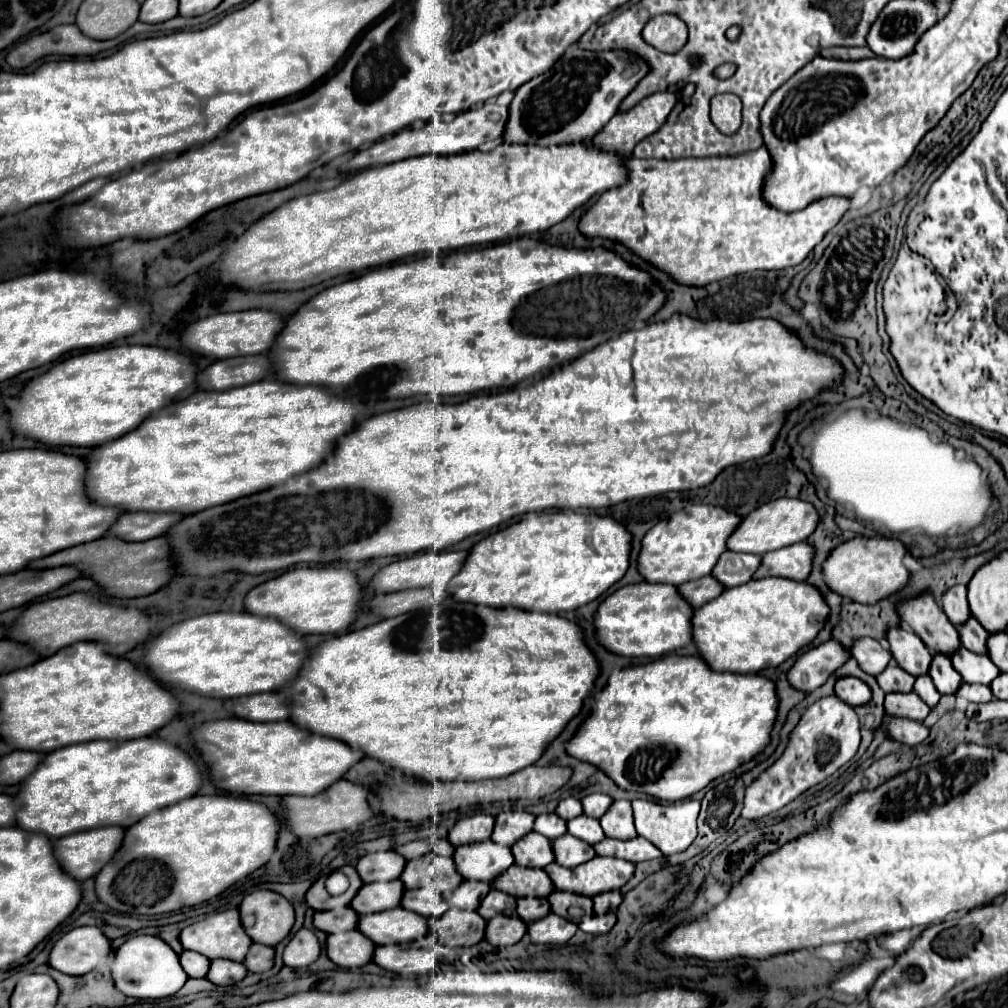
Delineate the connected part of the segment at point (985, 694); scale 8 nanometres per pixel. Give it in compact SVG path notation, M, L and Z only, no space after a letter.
M962 683L960 691L956 693L972 703L984 703L984 701L992 701L992 691L988 685L968 685L968 683Z

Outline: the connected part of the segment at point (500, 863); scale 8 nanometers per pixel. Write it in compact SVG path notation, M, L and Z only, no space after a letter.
M488 839L456 847L454 863L464 879L492 883L500 873L504 873L514 863L514 857L508 847L496 845Z

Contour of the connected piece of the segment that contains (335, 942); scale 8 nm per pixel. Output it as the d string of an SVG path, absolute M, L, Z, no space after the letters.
M358 929L348 931L348 933L336 933L328 935L326 941L326 953L328 957L344 969L356 969L372 961L372 951L376 945L368 941Z

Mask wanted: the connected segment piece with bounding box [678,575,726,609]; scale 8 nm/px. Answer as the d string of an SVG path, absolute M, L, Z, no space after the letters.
M712 575L708 577L702 577L700 581L688 581L684 585L678 587L678 591L684 595L684 599L692 601L692 607L702 607L706 605L708 601L720 597L720 593L726 591L724 585L720 585L720 581Z

